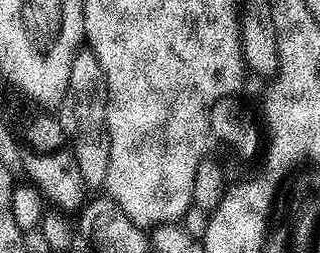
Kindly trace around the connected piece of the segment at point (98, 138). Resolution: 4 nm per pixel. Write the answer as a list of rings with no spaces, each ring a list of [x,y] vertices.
[[[82,49],[75,53],[75,61],[71,61],[71,81],[67,81],[67,93],[63,97],[59,108],[59,118],[63,129],[67,133],[69,138],[69,145],[72,147],[75,153],[75,161],[79,161],[79,173],[83,173],[83,181],[85,182],[86,188],[93,189],[93,187],[99,187],[99,189],[105,187],[105,178],[107,177],[107,171],[109,169],[109,162],[111,161],[111,145],[109,144],[109,126],[107,125],[107,77],[103,77],[103,65],[99,63],[99,57],[96,53],[90,49]]]

